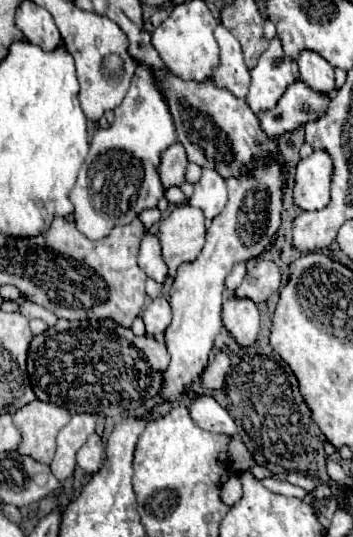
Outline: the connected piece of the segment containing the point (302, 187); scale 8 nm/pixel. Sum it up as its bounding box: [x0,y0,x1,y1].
[295,150,331,210]

